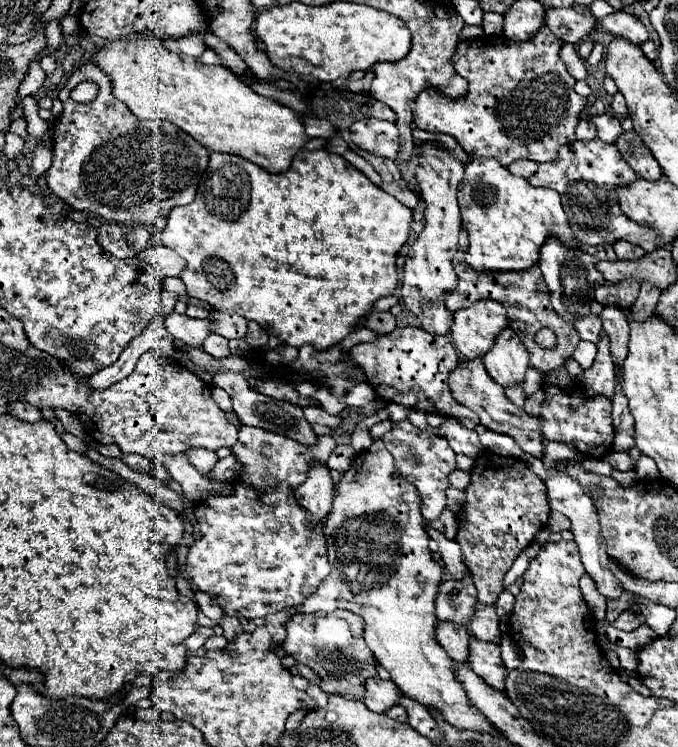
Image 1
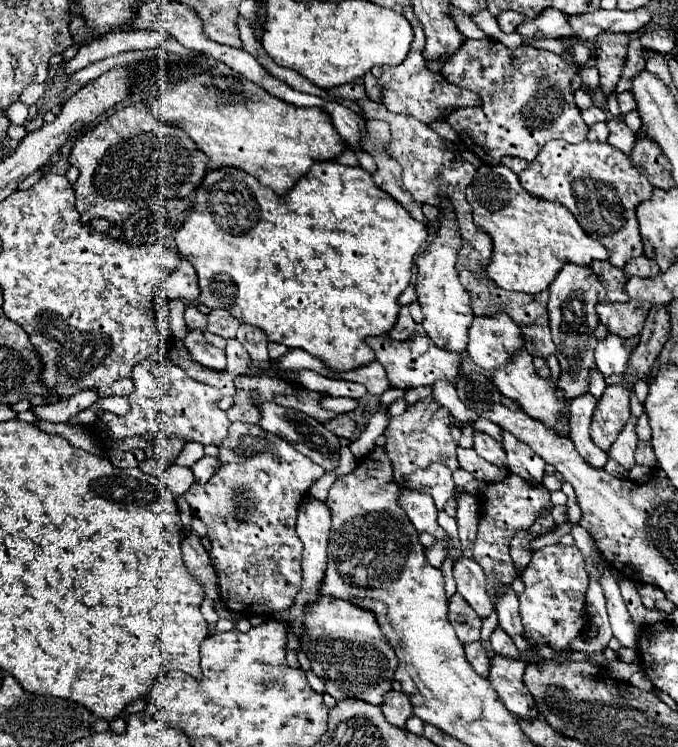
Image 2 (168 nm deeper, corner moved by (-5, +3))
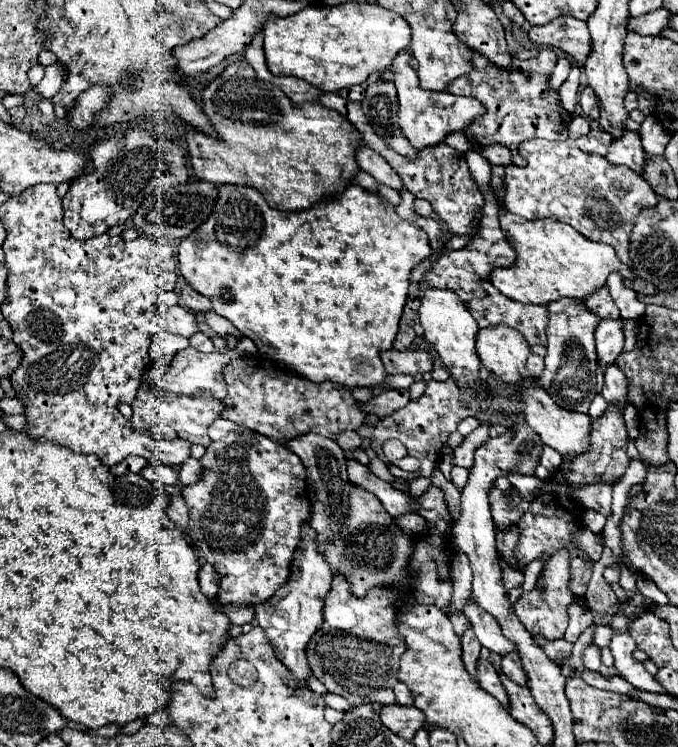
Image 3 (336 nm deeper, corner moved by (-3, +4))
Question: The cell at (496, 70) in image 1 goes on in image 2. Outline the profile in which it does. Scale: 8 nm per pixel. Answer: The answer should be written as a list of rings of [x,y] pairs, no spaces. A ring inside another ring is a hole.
[[[493,38],[467,40],[459,52],[445,62],[441,74],[447,82],[477,92],[483,100],[481,108],[461,108],[451,112],[447,122],[453,126],[453,130],[457,130],[461,142],[467,144],[467,148],[473,150],[473,154],[485,164],[495,166],[503,156],[517,156],[531,162],[547,140],[561,138],[567,142],[583,142],[589,132],[589,126],[583,122],[581,110],[575,106],[571,94],[571,78],[577,74],[577,68],[569,68],[569,64],[553,52],[537,50],[531,46],[519,46],[511,50]]]

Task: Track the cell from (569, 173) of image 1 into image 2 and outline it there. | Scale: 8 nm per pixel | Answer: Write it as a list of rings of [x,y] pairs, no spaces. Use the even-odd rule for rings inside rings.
[[[549,140],[537,158],[519,174],[519,182],[535,198],[563,204],[577,218],[579,226],[609,250],[615,268],[625,268],[631,258],[643,254],[635,208],[631,206],[649,200],[653,186],[637,172],[631,160],[611,144],[593,144],[589,140],[567,144],[565,140]]]

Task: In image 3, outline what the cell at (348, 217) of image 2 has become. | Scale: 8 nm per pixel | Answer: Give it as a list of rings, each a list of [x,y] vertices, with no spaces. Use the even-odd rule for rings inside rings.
[[[355,183],[341,195],[321,199],[303,211],[271,209],[253,187],[217,187],[219,199],[207,223],[179,243],[179,271],[185,281],[209,297],[215,313],[229,319],[241,335],[251,337],[259,353],[285,363],[305,379],[335,381],[349,389],[383,383],[387,373],[379,351],[389,349],[397,335],[411,269],[431,255],[427,233],[401,219],[387,199]]]

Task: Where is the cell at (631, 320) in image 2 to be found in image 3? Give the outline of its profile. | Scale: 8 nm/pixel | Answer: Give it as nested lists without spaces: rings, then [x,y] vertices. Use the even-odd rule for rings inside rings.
[[[603,319],[595,329],[595,343],[597,343],[597,359],[605,367],[617,359],[623,351],[623,319]]]

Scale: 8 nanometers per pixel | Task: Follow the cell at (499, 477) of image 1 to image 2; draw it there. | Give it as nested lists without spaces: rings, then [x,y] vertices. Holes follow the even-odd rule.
[[[509,474],[497,484],[487,484],[487,488],[481,492],[481,520],[473,554],[475,562],[487,576],[489,596],[493,596],[493,588],[497,588],[497,584],[511,584],[517,578],[517,570],[509,556],[509,540],[517,530],[529,528],[543,508],[553,508],[549,490],[545,486],[531,486],[515,474]]]

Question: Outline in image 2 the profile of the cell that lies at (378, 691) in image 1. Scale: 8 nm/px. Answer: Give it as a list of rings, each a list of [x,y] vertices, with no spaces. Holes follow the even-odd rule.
[[[387,692],[385,694],[385,704],[381,706],[383,708],[383,714],[385,714],[385,720],[397,728],[405,728],[405,722],[407,718],[413,716],[413,708],[411,708],[411,702],[409,698],[403,694],[403,692]]]

